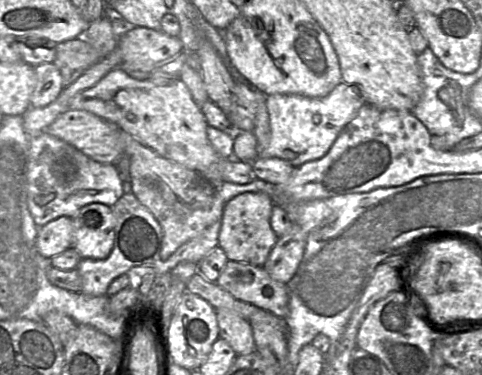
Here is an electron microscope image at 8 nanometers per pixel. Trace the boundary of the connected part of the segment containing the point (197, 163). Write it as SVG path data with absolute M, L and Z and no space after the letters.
M115 68L108 72L93 87L76 94L70 100L69 110L85 110L108 122L112 122L158 155L200 174L212 164L225 159L222 182L248 184L257 178L253 172L252 163L245 163L234 157L221 158L216 153L207 138L208 124L201 112L200 105L193 100L190 90L185 83L173 75L154 73L151 78L139 80L130 76L124 70Z

